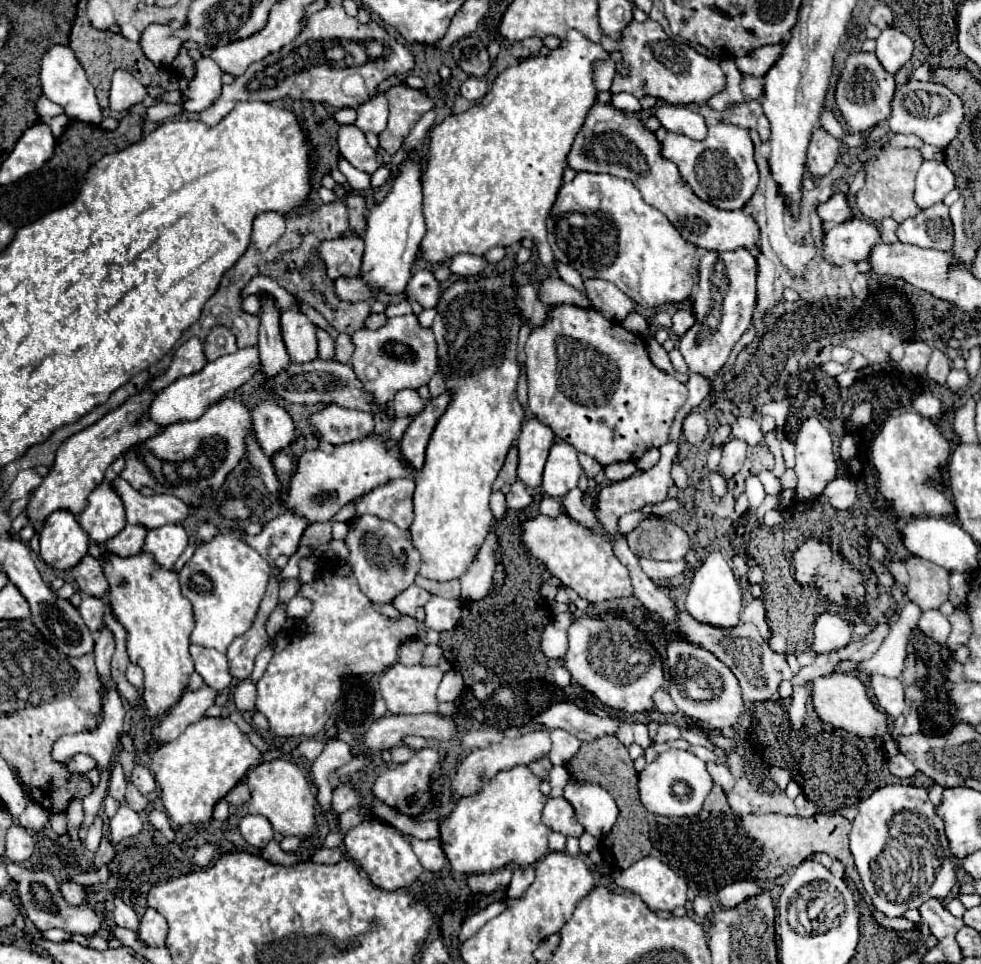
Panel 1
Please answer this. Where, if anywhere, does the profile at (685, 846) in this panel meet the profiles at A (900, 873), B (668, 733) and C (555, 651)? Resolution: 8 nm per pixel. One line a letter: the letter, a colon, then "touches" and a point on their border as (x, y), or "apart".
A: touches (849, 845)
B: apart
C: apart

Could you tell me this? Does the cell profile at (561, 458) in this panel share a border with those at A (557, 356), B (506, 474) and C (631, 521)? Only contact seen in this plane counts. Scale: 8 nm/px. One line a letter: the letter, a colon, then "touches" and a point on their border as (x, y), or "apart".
A: touches (572, 446)
B: apart
C: apart

